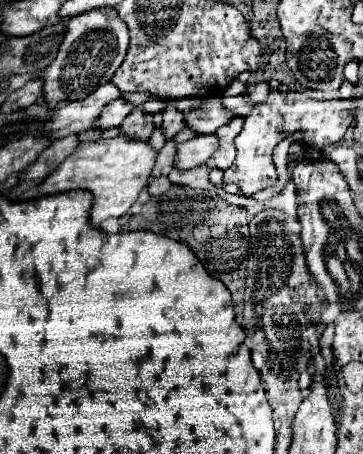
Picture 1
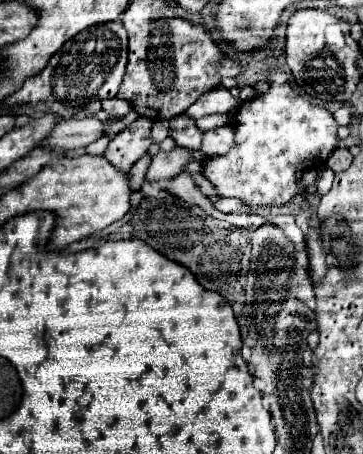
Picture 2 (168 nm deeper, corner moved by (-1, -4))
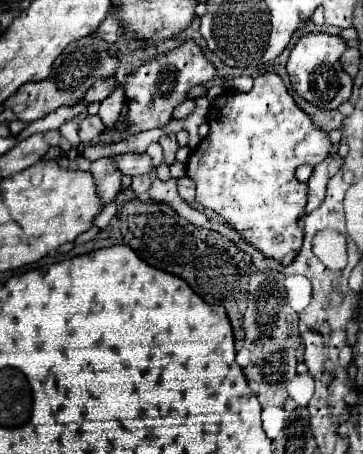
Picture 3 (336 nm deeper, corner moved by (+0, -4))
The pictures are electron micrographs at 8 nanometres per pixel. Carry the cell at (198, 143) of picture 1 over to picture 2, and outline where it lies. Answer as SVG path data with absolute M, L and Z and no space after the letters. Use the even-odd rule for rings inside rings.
M177 146L171 152L159 152L151 160L151 166L147 170L147 180L149 182L171 180L177 174L181 174L189 162L193 162L193 150Z

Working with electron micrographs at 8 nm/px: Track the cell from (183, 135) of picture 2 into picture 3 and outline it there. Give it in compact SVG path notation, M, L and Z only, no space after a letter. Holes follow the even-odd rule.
M174 134L162 136L162 138L158 140L158 144L160 144L160 146L162 146L162 150L164 150L164 162L166 162L168 166L172 166L174 156L176 156L176 152L178 152L178 142L176 142L176 136L174 136Z

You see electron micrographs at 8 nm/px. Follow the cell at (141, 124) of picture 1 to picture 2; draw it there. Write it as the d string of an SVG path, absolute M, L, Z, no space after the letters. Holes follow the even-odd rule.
M137 118L115 138L111 138L103 156L109 158L109 162L113 162L113 166L117 166L119 170L129 170L149 150L153 142L151 128L151 118Z

